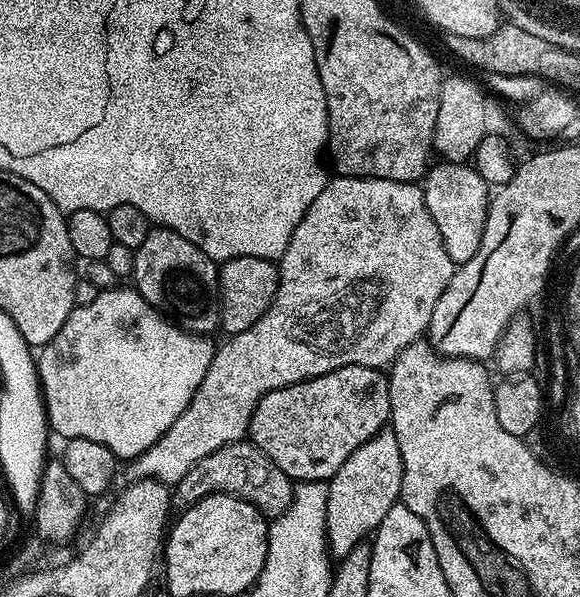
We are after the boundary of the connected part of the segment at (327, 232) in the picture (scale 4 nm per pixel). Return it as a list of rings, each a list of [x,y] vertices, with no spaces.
[[[337,175],[330,178],[325,184],[323,193],[319,193],[319,197],[315,197],[315,201],[311,201],[311,205],[307,209],[307,213],[303,217],[303,221],[299,221],[299,225],[295,225],[295,233],[291,233],[291,241],[287,245],[287,249],[281,254],[279,260],[279,270],[277,272],[277,292],[271,301],[271,305],[267,309],[267,313],[263,313],[263,317],[259,317],[259,321],[255,321],[255,325],[251,325],[251,329],[243,329],[243,333],[238,335],[230,335],[224,341],[222,347],[218,346],[213,352],[213,360],[207,369],[207,377],[203,377],[203,381],[199,385],[199,389],[195,393],[195,397],[191,397],[191,401],[187,405],[187,409],[183,413],[179,413],[179,417],[175,417],[175,425],[171,425],[171,429],[167,429],[167,433],[163,437],[159,437],[159,441],[155,441],[155,445],[151,445],[151,449],[147,449],[143,454],[137,456],[128,464],[130,476],[133,479],[158,479],[159,482],[166,485],[175,485],[183,477],[187,477],[187,473],[199,461],[203,461],[203,457],[211,457],[211,453],[215,453],[215,449],[223,449],[223,445],[231,445],[232,443],[242,442],[248,436],[249,422],[255,413],[255,405],[259,405],[259,401],[267,394],[275,389],[283,389],[287,385],[295,385],[302,383],[304,379],[313,379],[316,375],[323,373],[331,373],[340,367],[350,367],[351,365],[363,365],[364,367],[375,367],[385,369],[392,364],[397,358],[398,353],[403,349],[407,349],[412,343],[418,342],[428,332],[429,322],[431,321],[431,313],[435,309],[435,301],[439,301],[439,297],[443,297],[443,293],[447,289],[447,285],[451,281],[455,264],[451,261],[451,257],[447,257],[447,248],[443,245],[443,237],[439,237],[439,225],[435,225],[435,217],[431,217],[431,213],[427,209],[427,201],[425,200],[424,190],[417,183],[400,183],[399,181],[387,181],[386,179],[368,179],[367,177],[351,177],[350,175]]]

